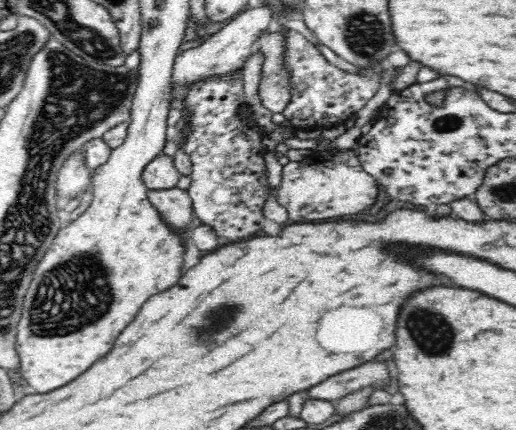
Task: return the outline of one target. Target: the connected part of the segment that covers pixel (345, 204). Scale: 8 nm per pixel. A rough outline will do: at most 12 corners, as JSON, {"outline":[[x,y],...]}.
{"outline":[[355,149],[284,166],[276,197],[289,222],[357,214],[378,182]]}

